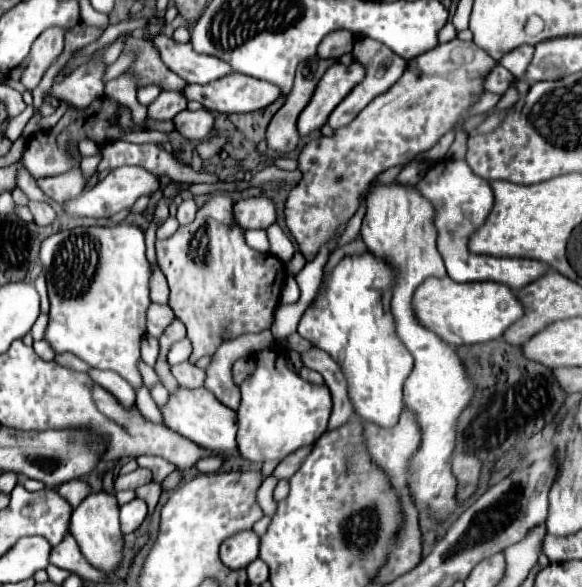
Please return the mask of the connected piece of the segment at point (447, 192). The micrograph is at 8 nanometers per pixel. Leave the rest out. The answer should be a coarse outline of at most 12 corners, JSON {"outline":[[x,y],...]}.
{"outline":[[440,161],[416,189],[436,207],[438,251],[454,281],[512,291],[550,267],[474,255],[468,231],[494,193],[466,161]]}

